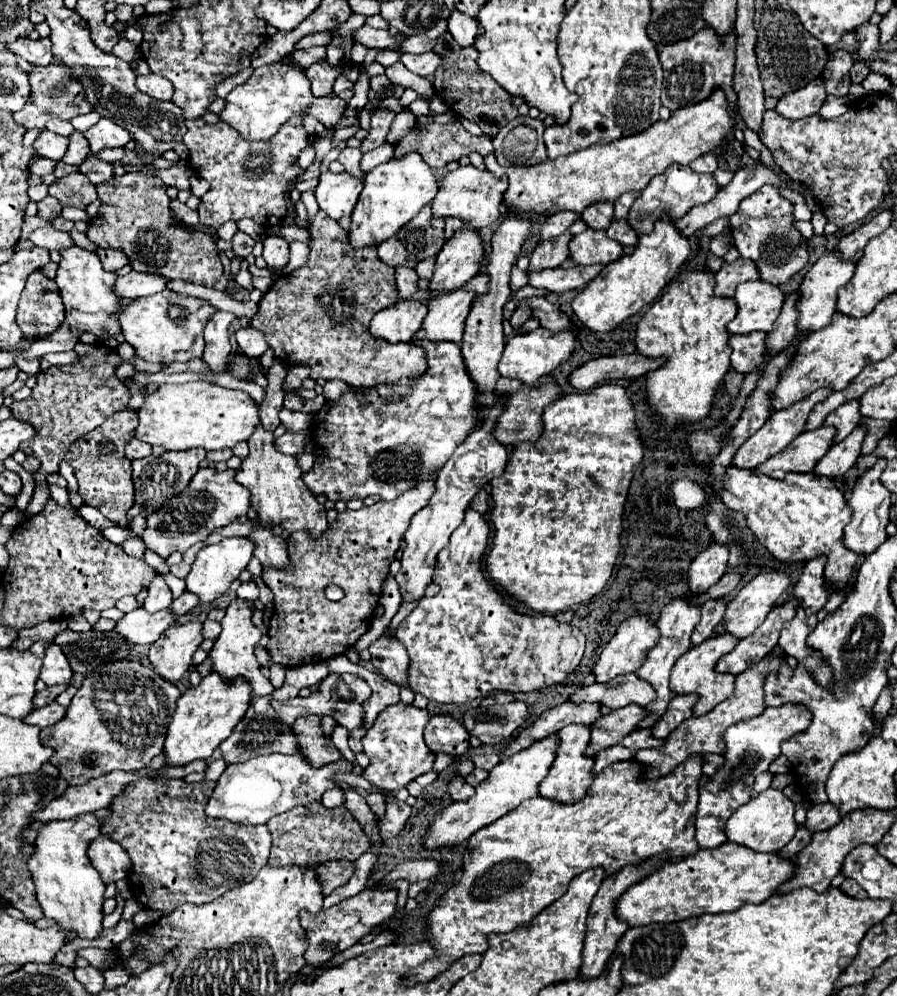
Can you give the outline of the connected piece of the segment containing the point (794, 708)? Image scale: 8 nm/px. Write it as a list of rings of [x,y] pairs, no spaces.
[[[781,705],[781,707],[767,707],[761,715],[735,723],[727,731],[723,731],[725,743],[725,763],[709,777],[709,781],[699,789],[699,805],[695,815],[695,839],[701,849],[715,849],[727,841],[725,837],[725,821],[731,813],[751,799],[753,781],[759,773],[765,773],[773,759],[781,755],[781,743],[791,739],[795,733],[807,729],[811,723],[811,713],[803,705]]]

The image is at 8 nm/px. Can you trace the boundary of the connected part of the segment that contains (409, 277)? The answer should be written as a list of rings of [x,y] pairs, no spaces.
[[[397,267],[395,269],[395,283],[397,283],[397,299],[405,301],[409,297],[413,297],[419,289],[417,289],[417,273],[415,269],[409,267]]]

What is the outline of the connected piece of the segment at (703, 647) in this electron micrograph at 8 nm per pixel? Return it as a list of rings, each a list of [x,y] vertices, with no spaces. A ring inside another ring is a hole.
[[[717,635],[711,637],[707,641],[703,641],[701,645],[689,649],[673,667],[671,671],[671,693],[675,695],[687,695],[687,693],[697,693],[699,701],[693,707],[693,717],[705,715],[709,713],[715,705],[719,705],[721,701],[725,701],[731,691],[733,691],[733,683],[735,683],[735,675],[729,673],[715,673],[715,663],[719,657],[723,657],[725,653],[733,651],[737,645],[737,639],[731,635]]]

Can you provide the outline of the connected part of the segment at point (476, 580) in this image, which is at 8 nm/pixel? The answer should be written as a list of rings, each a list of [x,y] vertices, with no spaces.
[[[467,509],[465,511],[465,519],[463,523],[453,531],[451,535],[451,541],[445,549],[439,551],[439,557],[437,557],[437,567],[435,567],[435,575],[433,575],[433,583],[437,583],[441,587],[441,591],[431,597],[431,599],[421,599],[419,605],[399,623],[397,627],[397,639],[405,645],[407,653],[409,653],[409,671],[407,671],[407,681],[409,681],[409,687],[413,693],[421,693],[425,695],[427,699],[433,699],[437,703],[467,703],[467,701],[473,701],[477,697],[487,697],[495,691],[507,691],[507,693],[529,693],[529,691],[539,691],[543,687],[551,687],[551,685],[559,685],[569,673],[573,673],[573,669],[579,665],[581,657],[583,657],[583,651],[585,651],[585,635],[571,627],[569,623],[557,623],[555,617],[551,615],[519,615],[515,613],[509,605],[505,605],[503,597],[493,589],[493,585],[485,579],[485,575],[481,573],[481,555],[483,551],[487,549],[487,537],[489,537],[489,525],[485,521],[485,517],[473,509]]]

